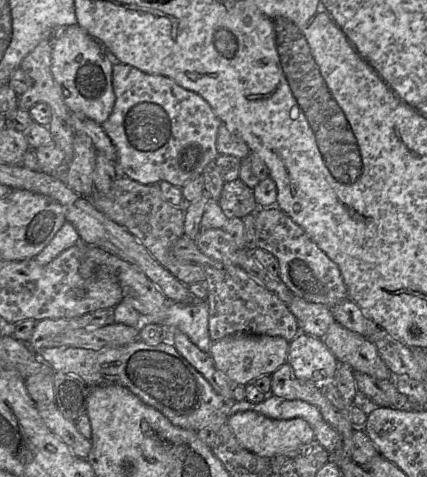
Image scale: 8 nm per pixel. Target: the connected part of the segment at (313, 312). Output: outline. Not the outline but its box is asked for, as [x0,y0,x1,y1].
[286,296,336,338]

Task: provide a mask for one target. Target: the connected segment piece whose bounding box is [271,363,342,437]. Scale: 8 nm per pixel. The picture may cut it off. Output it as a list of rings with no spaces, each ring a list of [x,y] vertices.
[[[285,363],[271,375],[271,394],[286,400],[303,400],[315,406],[324,421],[341,437],[342,414],[321,393],[319,385],[298,380],[289,364]]]

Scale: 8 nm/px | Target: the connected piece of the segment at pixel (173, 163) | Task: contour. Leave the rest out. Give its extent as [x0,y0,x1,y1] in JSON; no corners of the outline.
[101,62,221,188]

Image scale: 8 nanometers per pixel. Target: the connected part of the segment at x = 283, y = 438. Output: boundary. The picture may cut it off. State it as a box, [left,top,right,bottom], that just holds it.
[226,411,315,457]

